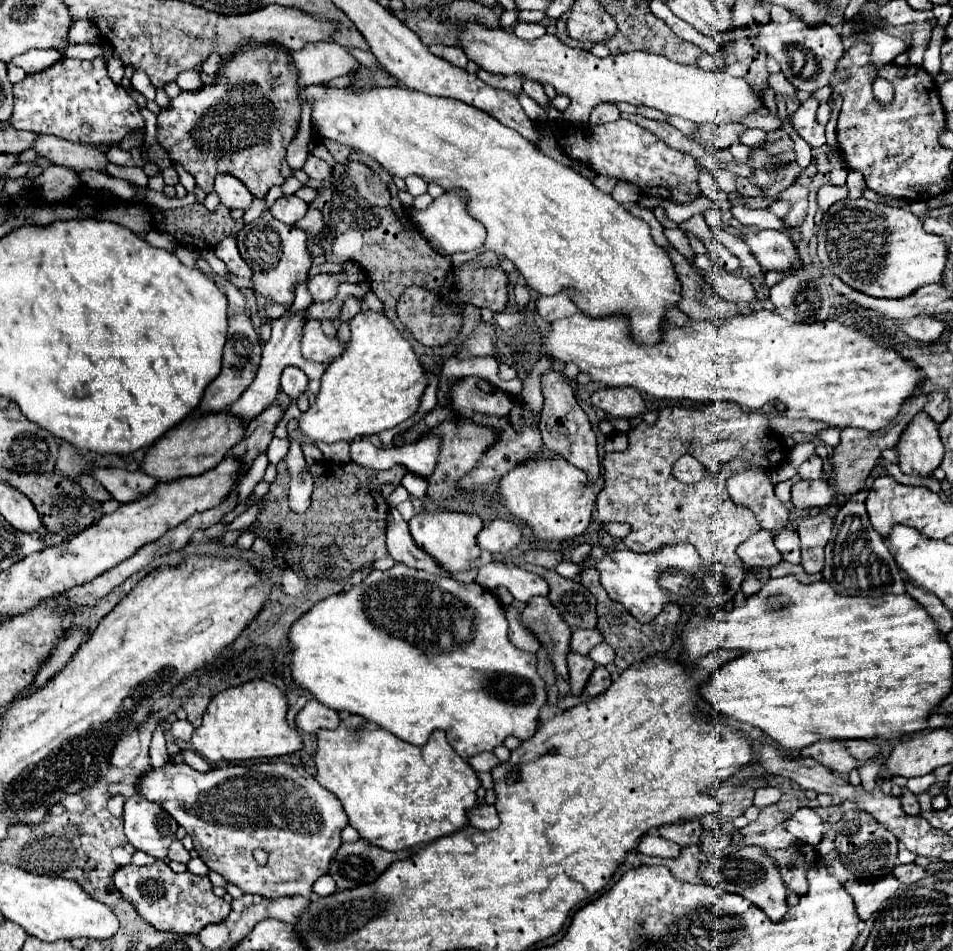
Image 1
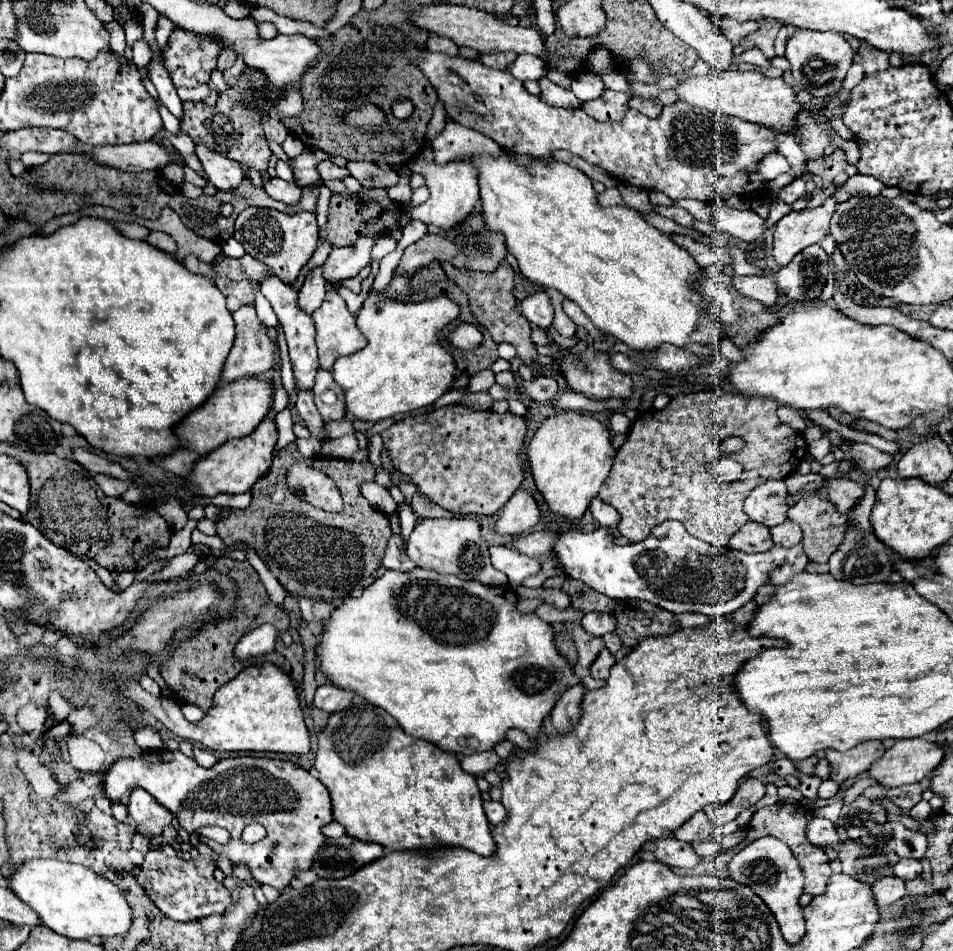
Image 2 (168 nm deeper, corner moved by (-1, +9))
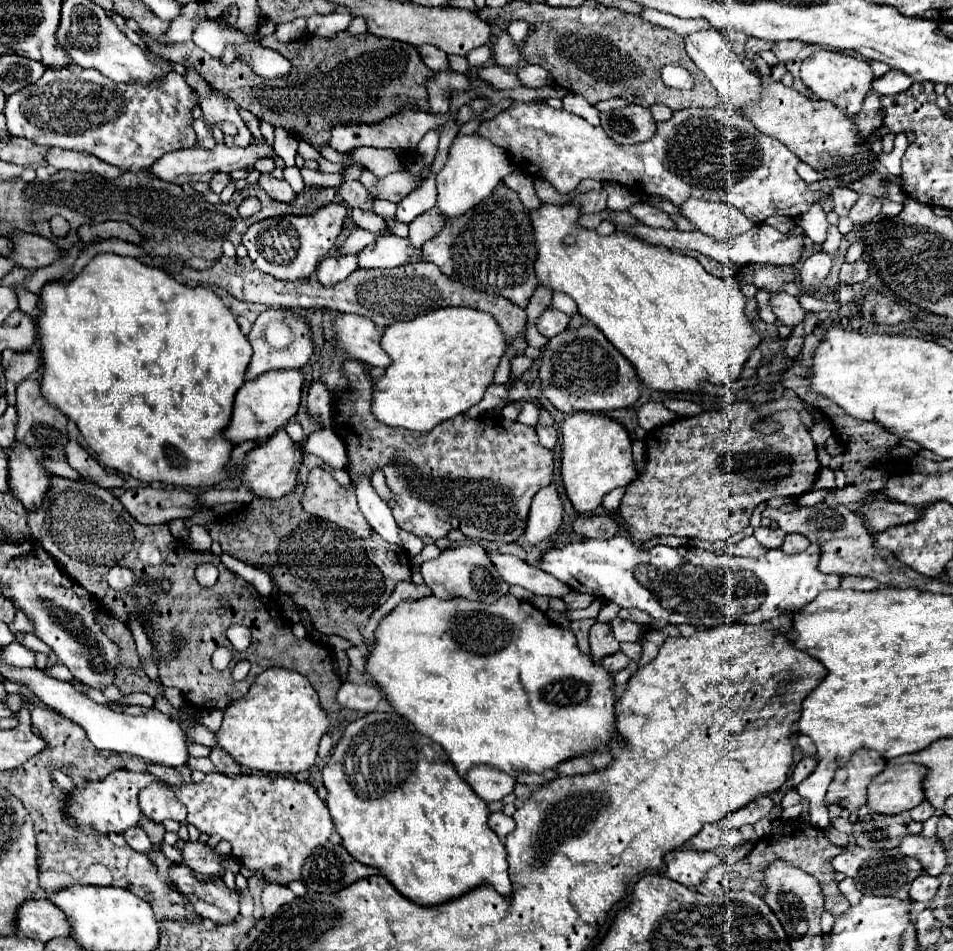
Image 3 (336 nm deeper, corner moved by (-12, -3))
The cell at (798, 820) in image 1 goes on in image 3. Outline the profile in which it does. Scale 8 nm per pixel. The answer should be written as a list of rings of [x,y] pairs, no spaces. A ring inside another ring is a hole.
[[[859,848],[859,850],[843,850],[831,860],[833,868],[837,872],[847,874],[849,878],[855,880],[857,890],[863,894],[871,896],[895,896],[905,900],[909,896],[909,886],[911,882],[923,872],[923,866],[913,860],[903,856],[899,850],[873,850],[873,848]]]

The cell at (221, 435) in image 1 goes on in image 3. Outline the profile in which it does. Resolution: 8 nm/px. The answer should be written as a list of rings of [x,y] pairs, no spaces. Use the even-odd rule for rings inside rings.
[[[275,370],[259,376],[253,382],[245,382],[237,390],[231,422],[223,430],[225,440],[229,440],[233,446],[239,446],[249,440],[263,442],[269,436],[273,436],[281,426],[289,422],[289,418],[297,414],[301,402],[301,386],[303,386],[301,370]]]

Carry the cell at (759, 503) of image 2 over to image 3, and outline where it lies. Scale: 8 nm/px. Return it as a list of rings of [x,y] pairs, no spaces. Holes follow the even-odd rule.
[[[759,526],[755,530],[755,538],[761,546],[765,548],[779,548],[783,544],[785,532],[781,528],[769,528],[769,526]]]

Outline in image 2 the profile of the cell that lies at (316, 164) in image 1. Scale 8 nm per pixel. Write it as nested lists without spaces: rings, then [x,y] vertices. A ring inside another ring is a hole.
[[[324,160],[318,164],[318,172],[322,176],[322,180],[344,180],[346,176],[350,176],[350,172],[346,168],[340,168],[336,164],[332,164],[330,160]]]

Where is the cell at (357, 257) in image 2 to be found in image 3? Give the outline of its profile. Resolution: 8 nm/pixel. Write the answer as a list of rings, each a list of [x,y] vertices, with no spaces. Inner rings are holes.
[[[393,234],[379,236],[371,246],[359,252],[357,268],[395,268],[409,262],[409,258],[413,256],[417,256],[417,252],[411,248],[407,238],[399,238]]]

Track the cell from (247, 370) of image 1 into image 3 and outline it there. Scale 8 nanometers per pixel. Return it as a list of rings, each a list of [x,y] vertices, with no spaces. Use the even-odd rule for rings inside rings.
[[[273,308],[265,310],[255,320],[255,324],[253,324],[253,328],[251,328],[251,332],[249,332],[247,338],[249,338],[251,346],[253,346],[253,356],[251,356],[251,362],[249,362],[249,368],[247,368],[247,380],[255,380],[257,376],[261,376],[261,374],[265,374],[269,370],[299,370],[299,368],[303,368],[309,362],[309,358],[313,354],[313,342],[311,342],[309,324],[301,316],[297,316],[293,312],[283,312],[283,310],[273,310]],[[271,320],[283,320],[291,328],[291,342],[289,342],[289,346],[285,350],[273,348],[267,342],[267,338],[265,338],[265,328],[267,328],[267,324]]]

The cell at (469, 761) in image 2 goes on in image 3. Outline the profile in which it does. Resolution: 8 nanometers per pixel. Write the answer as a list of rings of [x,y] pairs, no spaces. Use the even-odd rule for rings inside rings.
[[[487,766],[471,768],[471,772],[465,774],[465,780],[485,802],[503,800],[507,794],[513,792],[513,786],[515,786],[513,776],[509,776],[507,772],[503,774],[497,768],[487,768]]]

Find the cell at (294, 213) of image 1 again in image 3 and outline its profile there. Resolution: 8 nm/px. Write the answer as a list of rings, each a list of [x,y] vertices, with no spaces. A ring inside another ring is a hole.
[[[263,174],[263,176],[261,176],[259,186],[261,186],[267,194],[271,194],[273,200],[279,200],[279,202],[291,204],[291,200],[295,200],[295,196],[297,196],[297,194],[293,192],[293,188],[291,188],[285,180],[277,180],[277,178],[269,176],[269,174]]]

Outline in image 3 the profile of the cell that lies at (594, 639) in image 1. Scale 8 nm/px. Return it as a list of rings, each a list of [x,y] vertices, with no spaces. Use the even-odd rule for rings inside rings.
[[[611,620],[611,632],[619,642],[635,642],[641,634],[641,626],[635,622],[627,622],[627,620]]]

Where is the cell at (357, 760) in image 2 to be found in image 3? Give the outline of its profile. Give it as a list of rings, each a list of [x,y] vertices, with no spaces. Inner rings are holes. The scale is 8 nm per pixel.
[[[371,712],[345,728],[323,768],[327,806],[335,830],[343,838],[343,846],[355,860],[379,868],[403,896],[423,906],[447,902],[483,882],[493,884],[499,894],[509,896],[507,850],[487,824],[487,802],[479,800],[471,786],[457,776],[457,770],[439,746],[431,744],[435,758],[427,760],[421,752],[427,744],[429,740],[395,712]]]

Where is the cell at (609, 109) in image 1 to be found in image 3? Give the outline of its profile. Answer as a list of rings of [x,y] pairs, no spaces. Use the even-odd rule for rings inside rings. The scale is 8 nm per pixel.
[[[637,104],[601,112],[601,128],[619,144],[639,144],[655,134],[655,120],[649,110]]]

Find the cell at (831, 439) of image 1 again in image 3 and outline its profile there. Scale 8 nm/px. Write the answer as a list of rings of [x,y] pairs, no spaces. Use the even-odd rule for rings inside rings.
[[[843,576],[841,578],[841,588],[851,588],[851,590],[877,590],[879,582],[871,580],[869,576]]]

